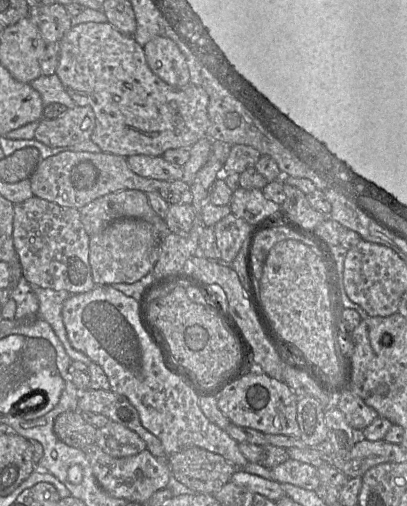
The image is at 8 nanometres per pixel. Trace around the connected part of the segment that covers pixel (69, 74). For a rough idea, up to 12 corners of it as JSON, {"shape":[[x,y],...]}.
{"shape":[[110,23],[71,27],[55,74],[102,152],[160,157],[208,137],[176,89]]}

